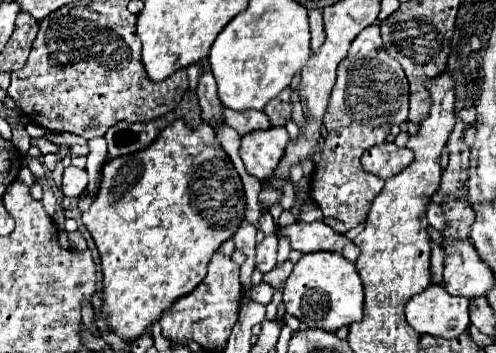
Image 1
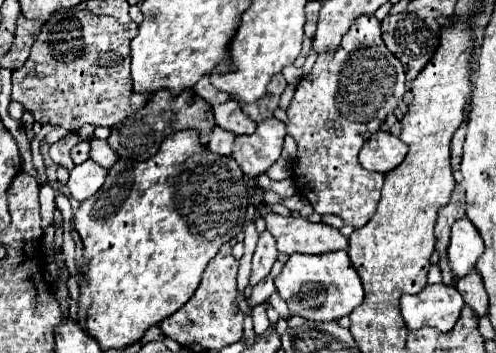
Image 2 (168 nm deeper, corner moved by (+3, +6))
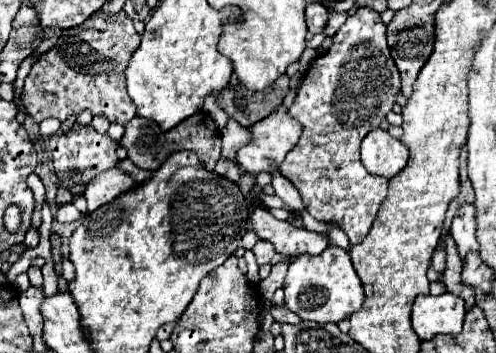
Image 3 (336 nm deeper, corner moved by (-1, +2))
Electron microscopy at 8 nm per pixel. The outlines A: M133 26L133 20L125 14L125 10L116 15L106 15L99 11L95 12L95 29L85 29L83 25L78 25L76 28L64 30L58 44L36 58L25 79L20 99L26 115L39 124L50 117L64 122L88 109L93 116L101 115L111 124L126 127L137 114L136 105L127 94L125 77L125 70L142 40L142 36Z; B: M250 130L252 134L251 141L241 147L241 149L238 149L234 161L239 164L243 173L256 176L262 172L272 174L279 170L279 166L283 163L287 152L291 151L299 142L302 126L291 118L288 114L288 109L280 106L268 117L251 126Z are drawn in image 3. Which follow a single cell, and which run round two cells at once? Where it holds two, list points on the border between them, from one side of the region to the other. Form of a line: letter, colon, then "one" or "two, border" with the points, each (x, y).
A: one
B: one

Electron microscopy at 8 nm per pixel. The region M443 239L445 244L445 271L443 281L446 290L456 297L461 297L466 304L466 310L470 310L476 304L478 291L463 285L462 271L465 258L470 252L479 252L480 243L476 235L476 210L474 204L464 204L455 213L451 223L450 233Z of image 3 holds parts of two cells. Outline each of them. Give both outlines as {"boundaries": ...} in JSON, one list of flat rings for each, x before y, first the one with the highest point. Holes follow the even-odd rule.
{"boundaries":[[[464,204,455,213,450,228,451,237,463,262,470,252,479,252,480,243,476,235,476,210,474,204]],[[447,233,443,239,445,244,445,253,447,260,445,261,445,271,443,271,443,281,446,290,456,297,461,297,466,304,466,310,470,310,473,304,476,304,476,296,478,291,471,287,463,285,462,271,464,262,462,257,459,257,458,248,450,233]]]}

